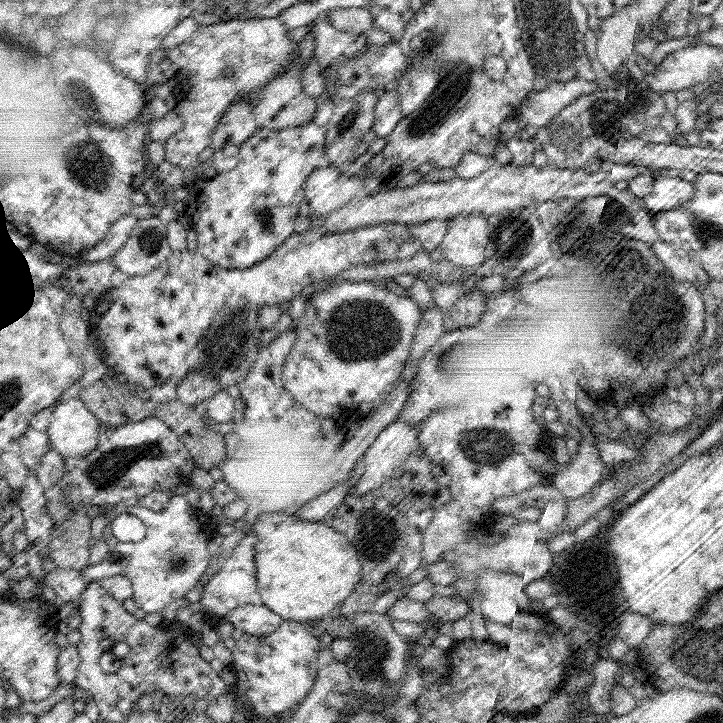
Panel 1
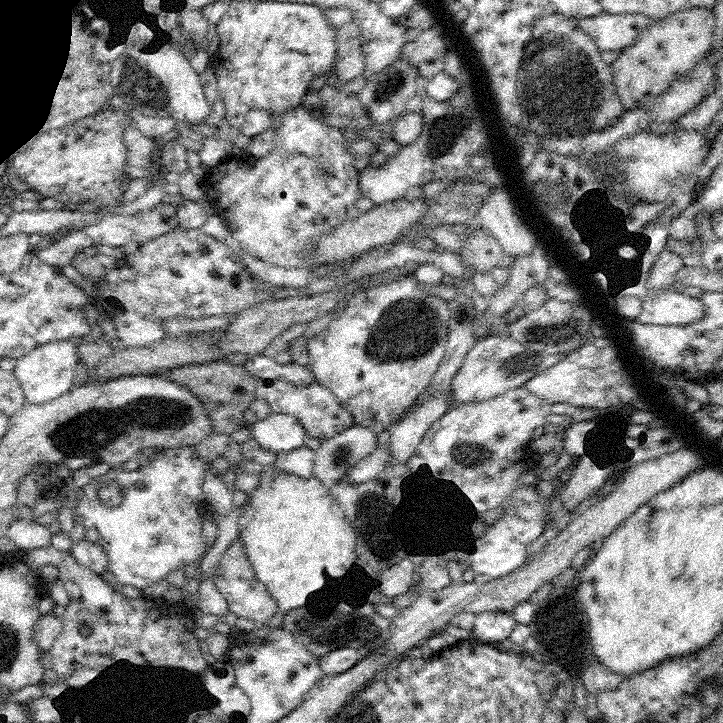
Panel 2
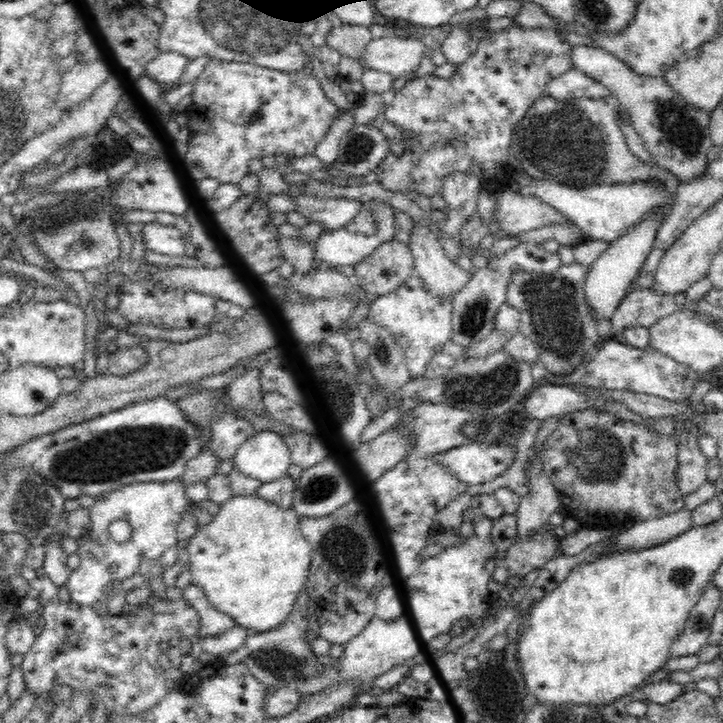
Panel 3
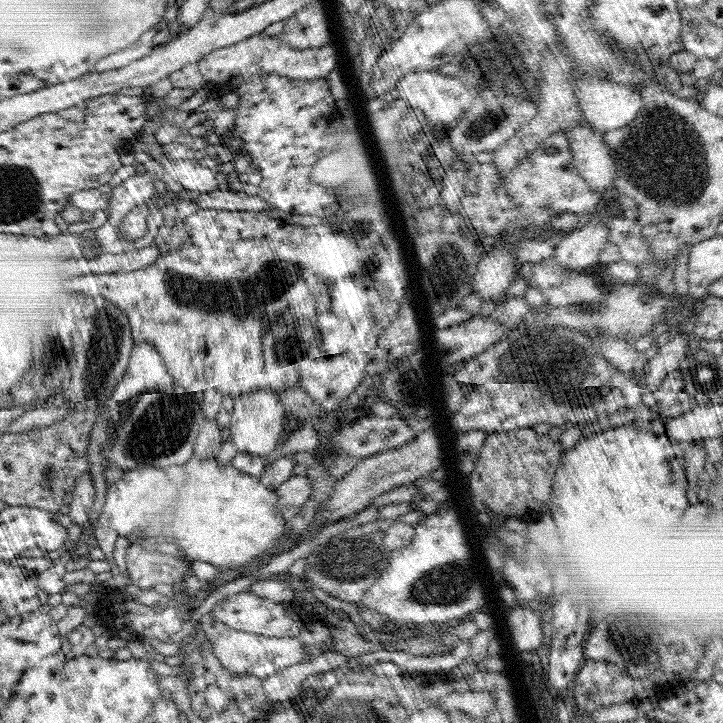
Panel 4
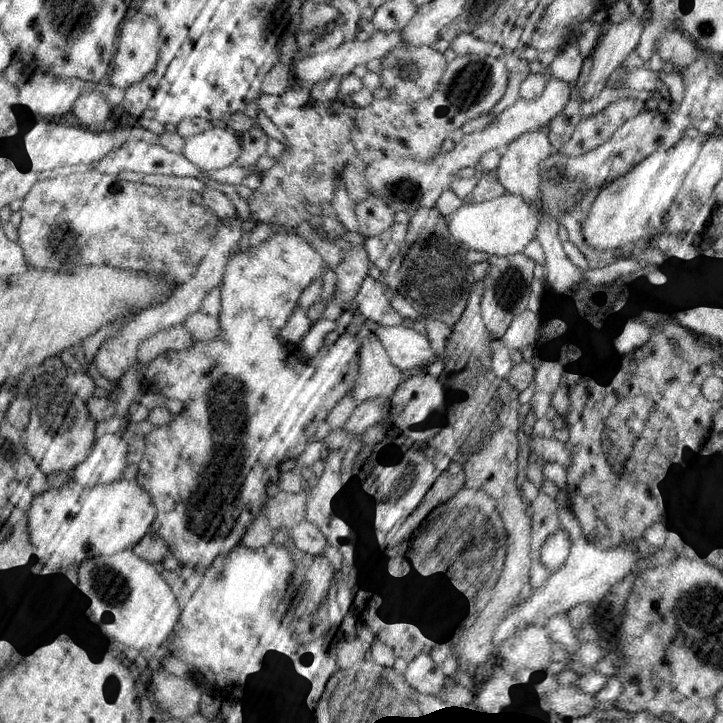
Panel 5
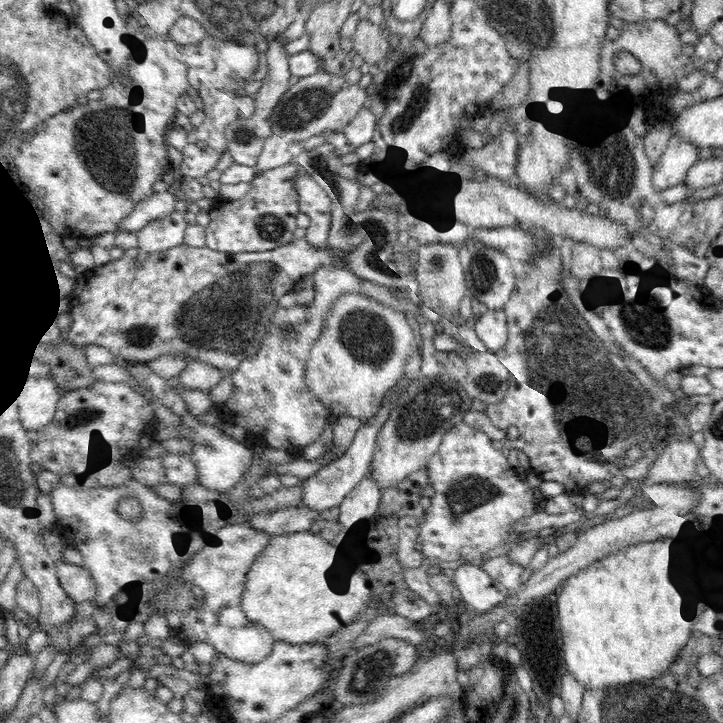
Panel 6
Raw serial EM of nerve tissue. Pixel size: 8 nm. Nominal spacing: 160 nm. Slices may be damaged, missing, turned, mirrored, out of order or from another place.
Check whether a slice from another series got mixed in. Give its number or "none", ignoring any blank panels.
5

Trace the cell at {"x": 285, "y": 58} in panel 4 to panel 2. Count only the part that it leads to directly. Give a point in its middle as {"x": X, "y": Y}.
{"x": 267, "y": 54}

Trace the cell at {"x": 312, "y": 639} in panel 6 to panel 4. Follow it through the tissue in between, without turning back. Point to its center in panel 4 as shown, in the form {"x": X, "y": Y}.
{"x": 223, "y": 520}

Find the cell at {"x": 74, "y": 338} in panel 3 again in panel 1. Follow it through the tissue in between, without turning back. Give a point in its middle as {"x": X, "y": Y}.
{"x": 7, "y": 372}

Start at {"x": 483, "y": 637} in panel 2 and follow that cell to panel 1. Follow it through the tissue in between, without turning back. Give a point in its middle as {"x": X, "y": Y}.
{"x": 506, "y": 596}

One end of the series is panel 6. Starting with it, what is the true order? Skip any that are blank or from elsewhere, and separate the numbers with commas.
6, 1, 2, 3, 4

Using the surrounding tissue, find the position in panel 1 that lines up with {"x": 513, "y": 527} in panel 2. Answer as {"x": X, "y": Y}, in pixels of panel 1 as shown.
{"x": 521, "y": 516}

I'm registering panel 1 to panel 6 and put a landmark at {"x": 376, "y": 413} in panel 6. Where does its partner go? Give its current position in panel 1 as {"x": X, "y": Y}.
{"x": 386, "y": 393}

